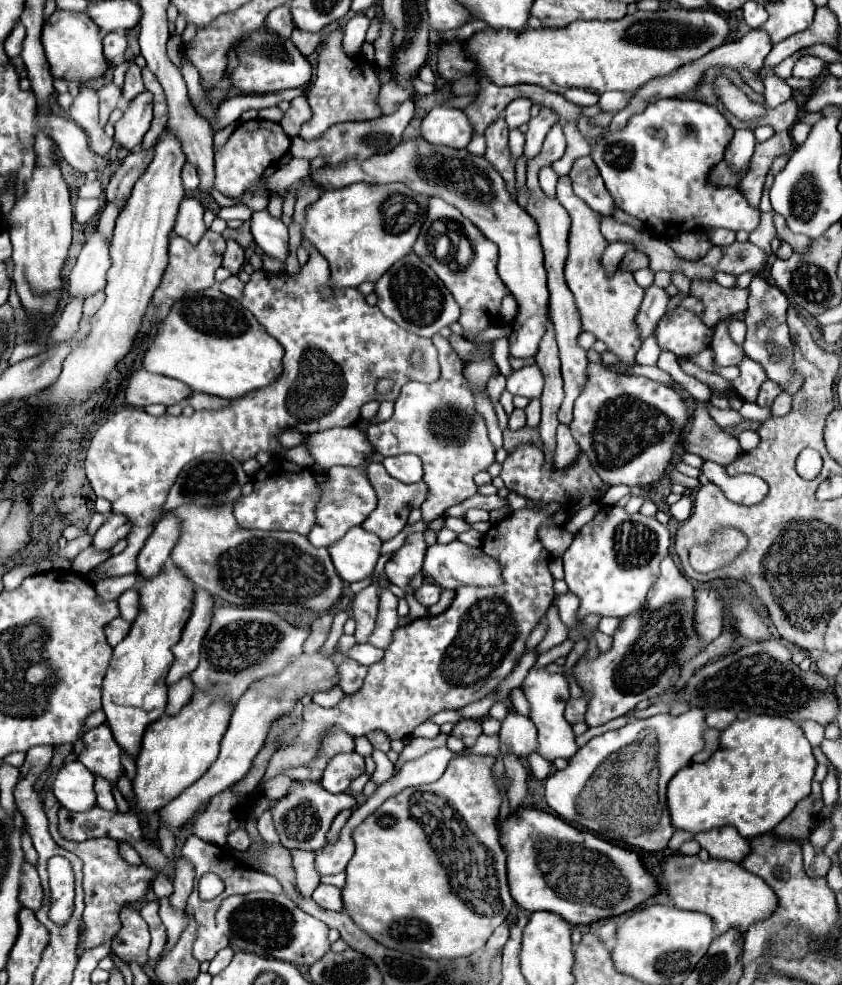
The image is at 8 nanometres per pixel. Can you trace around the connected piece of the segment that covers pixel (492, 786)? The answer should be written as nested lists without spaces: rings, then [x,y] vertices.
[[[459,756],[437,782],[401,790],[353,830],[355,854],[345,870],[343,908],[375,942],[431,960],[471,956],[483,950],[487,938],[511,912],[515,900],[509,894],[507,854],[499,844],[497,826],[501,788],[507,788],[509,778],[505,774],[495,778],[493,764],[493,756]]]

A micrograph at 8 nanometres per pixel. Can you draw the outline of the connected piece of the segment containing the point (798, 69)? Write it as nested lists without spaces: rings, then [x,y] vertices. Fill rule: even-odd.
[[[801,56],[795,66],[793,66],[793,76],[795,78],[807,78],[807,80],[815,80],[819,78],[819,74],[823,72],[825,62],[817,56]]]

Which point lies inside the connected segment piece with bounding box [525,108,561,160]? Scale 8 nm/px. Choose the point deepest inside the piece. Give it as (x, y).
(539, 126)

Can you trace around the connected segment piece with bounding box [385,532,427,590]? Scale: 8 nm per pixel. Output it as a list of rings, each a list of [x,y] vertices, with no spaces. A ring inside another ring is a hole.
[[[413,532],[405,538],[405,544],[391,554],[385,564],[385,576],[395,584],[407,590],[409,580],[421,570],[423,554],[427,550],[423,532]]]

